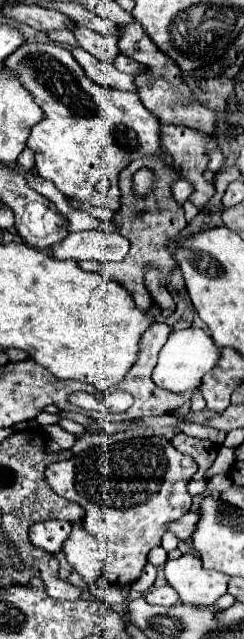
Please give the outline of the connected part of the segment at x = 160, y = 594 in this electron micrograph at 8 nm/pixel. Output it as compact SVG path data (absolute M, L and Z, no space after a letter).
M163 585L163 587L151 587L145 593L145 599L149 605L163 605L163 607L173 607L179 601L179 595L173 587Z

